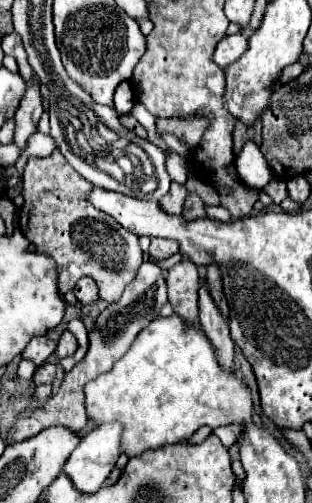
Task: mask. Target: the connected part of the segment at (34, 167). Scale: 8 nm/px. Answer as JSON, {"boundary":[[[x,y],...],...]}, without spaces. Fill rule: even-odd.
{"boundary":[[[58,150],[46,158],[28,158],[22,184],[24,204],[18,224],[22,234],[36,246],[36,252],[46,252],[56,260],[60,272],[58,288],[62,294],[70,292],[82,276],[90,276],[100,288],[100,298],[110,304],[116,302],[126,284],[134,280],[142,264],[142,250],[138,246],[138,236],[86,202],[90,188],[92,184],[86,182]]]}

